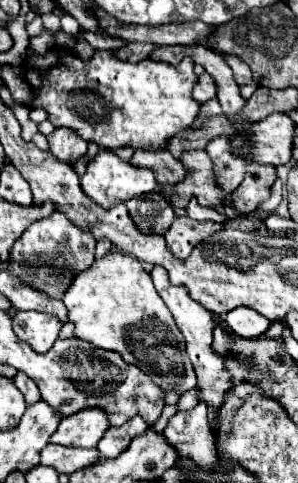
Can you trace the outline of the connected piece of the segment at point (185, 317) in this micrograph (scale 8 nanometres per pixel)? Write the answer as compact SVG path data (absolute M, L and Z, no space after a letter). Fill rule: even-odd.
M152 270L152 280L154 280L154 286L156 286L158 294L166 302L166 306L170 308L170 312L172 312L172 316L176 320L176 326L180 328L180 332L186 338L186 352L188 352L188 356L190 356L190 360L194 364L194 370L196 370L196 376L198 376L198 386L200 386L198 400L204 400L208 404L208 408L210 408L210 424L214 426L218 408L220 408L222 398L224 398L224 392L228 392L232 388L232 376L226 372L224 360L212 350L212 330L216 326L214 320L212 320L212 312L206 310L200 302L192 300L190 292L186 292L184 286L174 286L170 282L166 270Z

